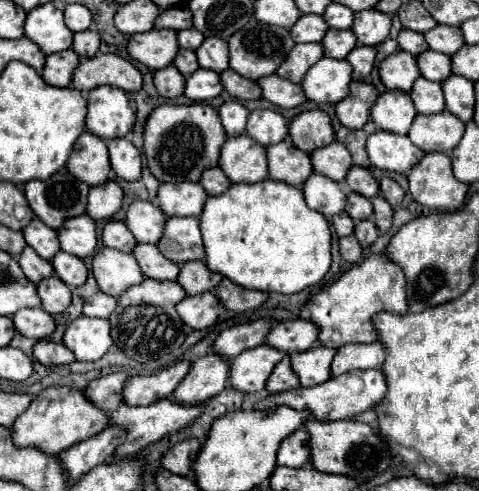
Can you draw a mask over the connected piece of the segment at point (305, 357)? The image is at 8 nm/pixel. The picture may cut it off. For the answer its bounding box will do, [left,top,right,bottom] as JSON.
[290,346,336,386]

